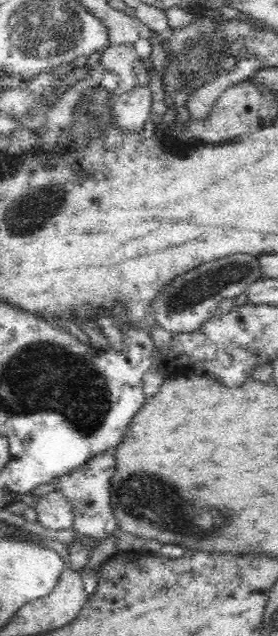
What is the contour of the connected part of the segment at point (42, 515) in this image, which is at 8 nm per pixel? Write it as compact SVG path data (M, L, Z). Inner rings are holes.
M57 488L41 497L35 506L38 522L49 531L74 529L74 514L71 504Z

